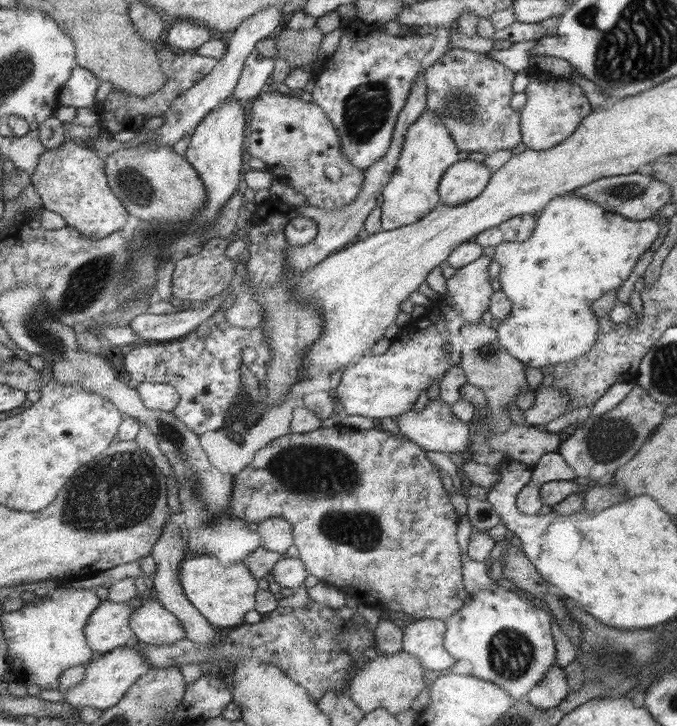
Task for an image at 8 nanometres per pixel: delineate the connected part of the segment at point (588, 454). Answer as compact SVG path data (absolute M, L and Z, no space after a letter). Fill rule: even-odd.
M636 383L616 408L601 416L588 418L572 434L564 437L558 452L575 470L576 477L589 478L592 482L607 480L618 468L632 460L652 435L658 424L658 408L659 404L646 389Z

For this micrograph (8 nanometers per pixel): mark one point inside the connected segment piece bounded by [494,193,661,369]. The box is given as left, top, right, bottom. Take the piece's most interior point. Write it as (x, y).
(578, 251)

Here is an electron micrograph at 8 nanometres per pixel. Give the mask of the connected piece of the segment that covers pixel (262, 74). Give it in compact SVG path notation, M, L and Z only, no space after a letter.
M257 49L250 52L246 59L245 66L241 72L237 88L233 92L234 98L244 104L251 102L256 96L262 93L270 74L273 73L275 59L260 54Z

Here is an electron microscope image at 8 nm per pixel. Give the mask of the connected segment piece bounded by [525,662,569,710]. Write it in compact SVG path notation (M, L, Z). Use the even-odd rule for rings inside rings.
M554 662L553 668L547 673L547 676L525 697L532 706L546 710L564 702L568 694L569 684L565 680L565 673Z

